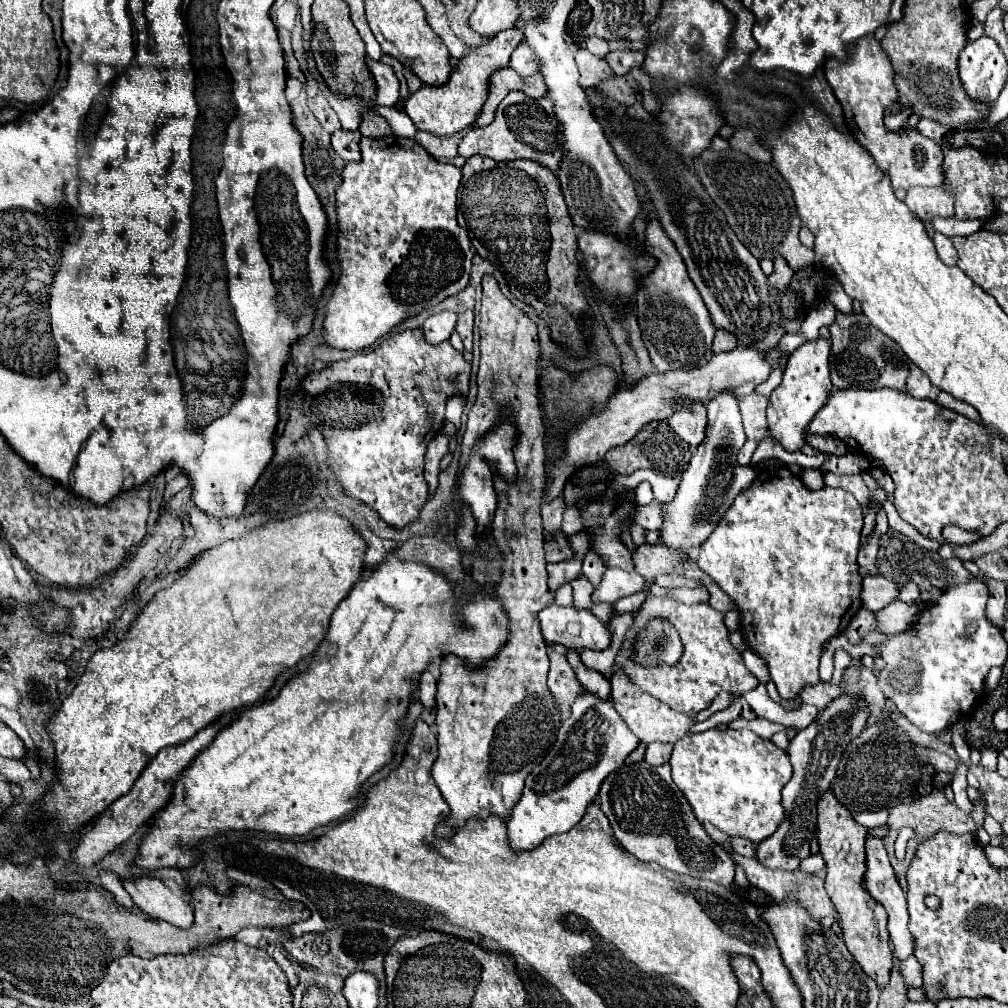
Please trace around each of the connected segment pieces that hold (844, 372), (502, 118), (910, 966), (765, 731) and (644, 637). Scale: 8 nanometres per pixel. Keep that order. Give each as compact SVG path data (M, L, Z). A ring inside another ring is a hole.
M839 314L829 326L831 330L831 382L835 388L893 388L905 390L905 380L909 374L907 358L903 350L881 330L877 330L863 314Z
M509 92L495 112L495 120L489 126L471 126L459 142L459 156L469 158L473 154L483 154L493 160L515 160L531 158L557 170L563 156L563 136L559 132L559 122L553 114L553 104L549 98L531 98L523 92Z
M909 956L907 960L901 962L901 970L905 976L905 982L909 982L909 986L921 986L921 974L923 974L923 966L915 956Z
M753 718L753 720L733 720L729 726L731 726L731 728L747 728L747 730L755 732L755 734L761 736L761 738L771 738L773 734L785 730L785 726L779 726L779 724L774 724L773 722L769 722L769 720L763 720L763 718Z
M649 620L649 628L637 634L639 664L677 664L681 658L681 638L667 620Z

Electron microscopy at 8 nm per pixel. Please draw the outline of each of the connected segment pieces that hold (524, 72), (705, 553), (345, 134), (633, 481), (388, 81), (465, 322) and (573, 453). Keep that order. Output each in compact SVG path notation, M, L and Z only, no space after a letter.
M519 46L513 50L513 56L511 56L511 64L509 64L519 76L533 76L537 72L537 66L535 66L535 60L533 60L533 54L527 46Z
M787 466L763 468L763 470L759 470L753 484L745 492L741 492L741 496L737 496L737 500L731 504L731 508L727 510L723 520L717 524L713 534L705 540L705 544L697 552L697 566L707 576L711 576L713 582L717 582L717 586L721 586L721 590L727 596L731 596L733 602L737 604L737 610L741 614L739 632L741 632L747 648L753 650L757 656L761 656L765 660L769 674L771 674L771 680L775 682L777 692L781 694L783 700L793 700L793 698L797 698L797 694L807 684L821 682L819 680L819 658L821 658L825 644L833 636L845 632L845 628L849 626L849 620L853 618L853 614L861 606L859 594L861 594L861 588L863 588L863 578L859 576L859 566L857 566L857 550L859 550L859 540L861 540L861 528L863 528L863 508L859 506L859 502L855 500L853 494L849 494L841 488L821 488L821 490L813 492L813 490L805 488L805 484Z
M337 130L331 136L331 144L335 148L335 152L345 160L345 162L359 162L361 160L361 150L359 150L359 142L361 142L361 132L349 132L349 130Z
M637 470L631 476L617 476L617 482L613 482L613 488L619 492L621 488L625 488L625 484L629 484L629 488L637 488L637 484L641 480L647 480L653 486L653 494L659 502L671 502L675 498L677 486L679 486L679 478L669 478L669 476L661 476L649 470Z
M367 58L369 72L377 84L377 104L379 106L393 106L399 98L399 80L391 66Z
M467 310L465 314L461 314L457 318L457 326L455 326L457 334L461 336L463 344L465 344L465 350L471 352L471 342L473 342L473 312Z
M739 346L735 350L715 354L709 360L709 364L705 364L703 368L689 370L689 372L685 370L673 370L673 372L663 372L663 374L655 372L655 374L645 376L631 390L625 386L609 400L609 404L601 412L589 416L589 420L585 420L577 430L569 432L565 440L565 458L553 462L553 468L547 468L545 500L549 502L557 498L563 492L565 480L577 468L603 460L607 450L627 444L647 422L667 420L673 412L677 412L677 408L685 404L685 400L707 404L709 400L713 400L713 396L717 396L717 392L723 392L725 388L729 388L737 398L743 398L749 392L753 392L757 384L767 380L769 372L771 372L771 366L763 360L763 352L755 348Z

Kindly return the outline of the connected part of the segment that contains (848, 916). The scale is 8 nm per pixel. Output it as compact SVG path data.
M829 788L817 804L817 840L819 840L821 856L825 858L827 864L825 888L839 912L839 926L843 928L843 940L849 952L859 962L862 970L877 982L877 986L885 988L885 984L890 979L893 960L889 946L890 935L887 932L887 912L879 902L875 902L863 890L863 872L865 872L863 844L867 834L884 837L887 834L887 827L869 830L853 822L851 812L833 796L833 790Z

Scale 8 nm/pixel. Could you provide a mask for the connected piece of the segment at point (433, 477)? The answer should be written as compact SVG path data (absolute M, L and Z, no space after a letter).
M439 432L427 448L427 454L425 454L425 480L429 484L429 494L433 494L433 490L437 486L437 476L441 472L439 462L447 454L447 448L449 448L449 438L443 432Z

